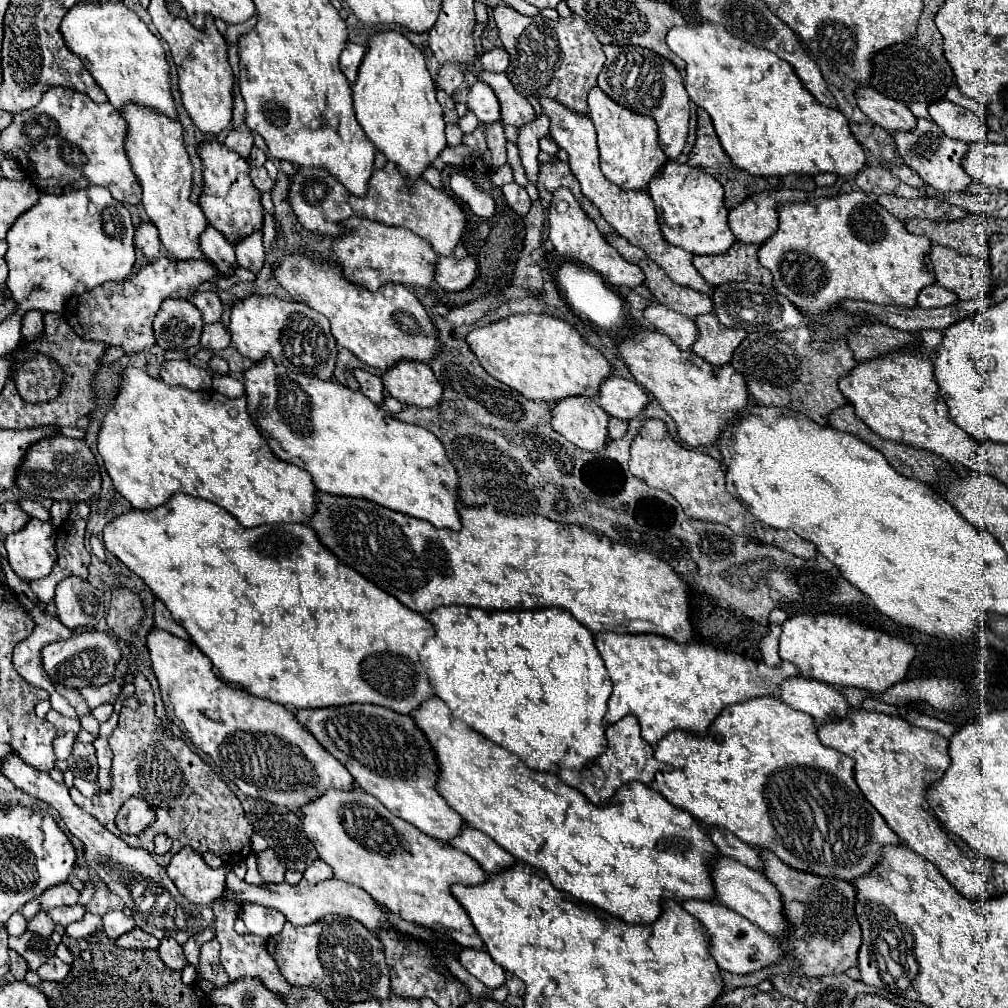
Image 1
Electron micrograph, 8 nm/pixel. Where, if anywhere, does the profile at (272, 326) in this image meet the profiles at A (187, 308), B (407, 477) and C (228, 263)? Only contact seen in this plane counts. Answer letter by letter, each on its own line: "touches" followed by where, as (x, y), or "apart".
A: apart
B: touches (291, 371)
C: apart

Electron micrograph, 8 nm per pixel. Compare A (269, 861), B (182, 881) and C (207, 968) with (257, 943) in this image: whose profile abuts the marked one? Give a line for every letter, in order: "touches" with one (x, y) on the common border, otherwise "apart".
A: apart
B: touches (220, 896)
C: touches (221, 961)

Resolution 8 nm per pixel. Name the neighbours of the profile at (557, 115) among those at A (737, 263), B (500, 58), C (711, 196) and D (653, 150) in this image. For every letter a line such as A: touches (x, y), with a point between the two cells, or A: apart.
A: touches (701, 274)
B: apart
C: touches (661, 229)
D: touches (600, 166)

